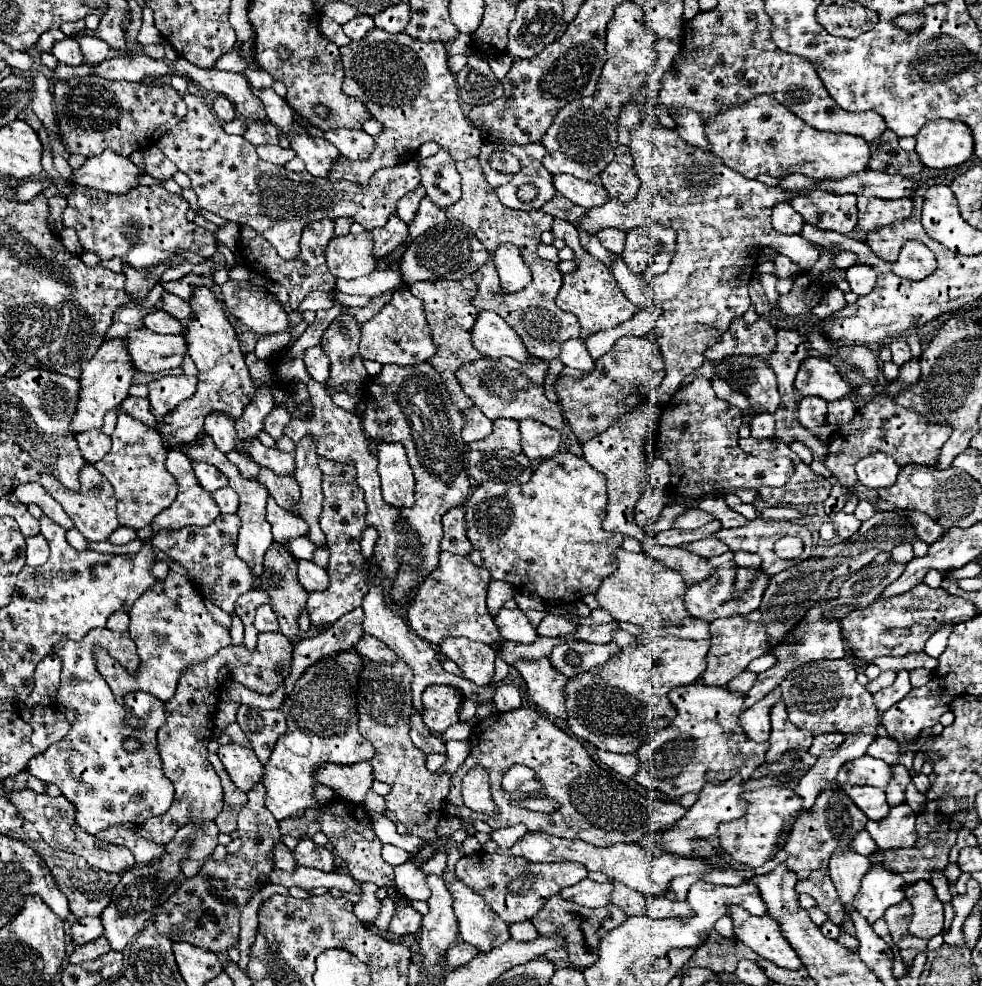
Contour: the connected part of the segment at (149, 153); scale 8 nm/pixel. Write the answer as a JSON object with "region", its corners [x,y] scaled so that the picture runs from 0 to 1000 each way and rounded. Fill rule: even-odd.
{"region":[[[159,148],[145,152],[145,156],[147,156],[147,164],[149,164],[149,176],[153,176],[155,181],[173,183],[181,174],[181,170]]]}

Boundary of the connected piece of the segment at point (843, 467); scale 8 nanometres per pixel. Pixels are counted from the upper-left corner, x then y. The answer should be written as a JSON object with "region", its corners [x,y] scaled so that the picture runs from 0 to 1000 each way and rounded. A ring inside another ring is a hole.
{"region":[[[900,398],[890,400],[886,404],[886,408],[868,424],[868,428],[864,428],[862,432],[855,432],[847,440],[847,448],[843,450],[845,458],[843,458],[841,467],[839,467],[839,471],[855,487],[855,491],[866,497],[866,505],[864,505],[864,511],[859,513],[859,519],[864,519],[864,521],[870,519],[870,515],[874,511],[874,505],[868,499],[868,495],[872,491],[870,473],[872,473],[872,469],[876,465],[886,462],[890,458],[902,458],[916,473],[923,473],[923,471],[951,473],[951,469],[955,469],[955,460],[957,460],[961,448],[967,444],[967,440],[969,440],[967,430],[945,428],[935,418],[923,416],[921,412],[910,410],[906,404],[900,402]],[[884,418],[886,418],[886,426],[884,426]]]}

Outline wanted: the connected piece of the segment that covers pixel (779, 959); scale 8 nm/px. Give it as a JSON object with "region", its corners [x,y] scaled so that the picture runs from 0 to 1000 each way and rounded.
{"region":[[[743,919],[741,927],[747,935],[749,951],[764,959],[770,968],[802,984],[813,984],[817,980],[815,972],[796,949],[788,931],[766,929],[762,923],[756,923],[756,919]]]}

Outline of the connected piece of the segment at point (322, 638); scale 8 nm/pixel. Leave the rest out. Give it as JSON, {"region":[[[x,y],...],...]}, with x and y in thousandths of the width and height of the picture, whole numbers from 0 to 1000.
{"region":[[[363,617],[356,623],[348,625],[344,631],[340,631],[334,639],[326,641],[324,645],[305,649],[299,655],[297,684],[289,692],[291,704],[295,704],[295,696],[299,696],[299,692],[308,686],[308,680],[314,680],[316,673],[358,657],[365,651],[365,647],[371,643],[369,629],[371,621],[369,617]]]}

